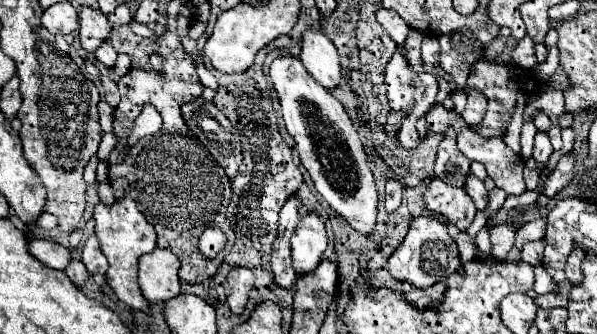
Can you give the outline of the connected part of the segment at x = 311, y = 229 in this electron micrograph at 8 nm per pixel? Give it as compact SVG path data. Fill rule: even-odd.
M316 212L304 216L292 234L292 266L298 274L312 272L326 250L326 226Z

